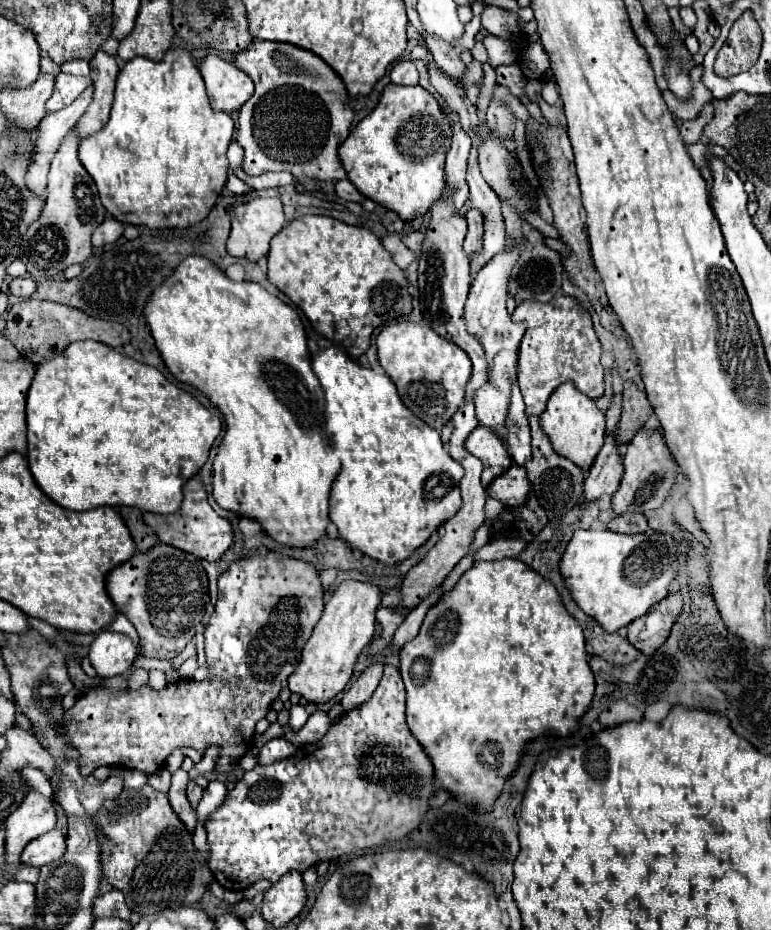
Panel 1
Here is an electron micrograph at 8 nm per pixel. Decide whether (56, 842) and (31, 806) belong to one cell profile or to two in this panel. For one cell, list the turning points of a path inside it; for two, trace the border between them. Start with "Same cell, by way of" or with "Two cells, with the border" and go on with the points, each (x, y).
Two cells, with the border (20, 861), (25, 846), (31, 840), (56, 828)

